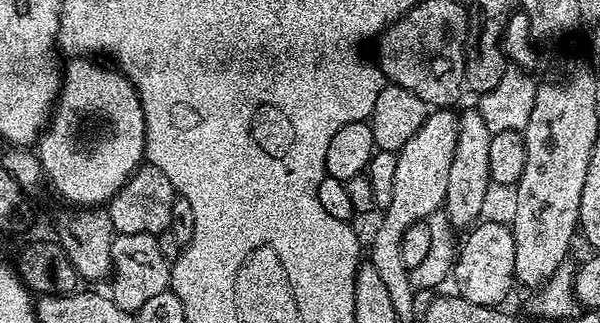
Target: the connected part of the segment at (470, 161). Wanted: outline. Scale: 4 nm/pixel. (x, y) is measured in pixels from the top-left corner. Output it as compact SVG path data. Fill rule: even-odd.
M476 107L460 113L457 121L457 145L455 158L451 160L451 172L448 175L447 192L443 211L449 217L449 223L457 230L468 230L482 219L481 211L485 208L485 199L489 196L489 146L493 133L487 130L480 111Z

